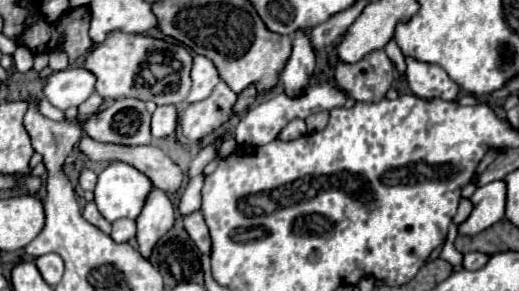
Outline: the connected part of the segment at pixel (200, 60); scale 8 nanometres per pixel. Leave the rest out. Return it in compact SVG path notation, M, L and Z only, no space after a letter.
M195 56L193 58L191 78L193 78L193 88L191 88L187 102L205 100L209 96L209 92L213 92L213 88L221 82L215 64L207 56Z

